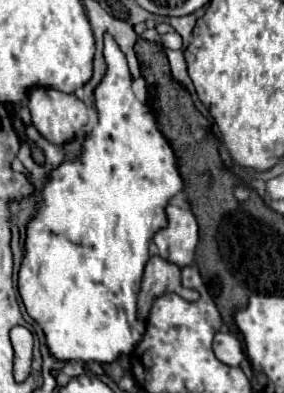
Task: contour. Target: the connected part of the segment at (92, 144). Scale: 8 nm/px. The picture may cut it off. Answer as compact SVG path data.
M105 35L103 55L107 61L107 73L95 89L99 123L83 141L81 157L71 163L61 163L59 169L49 175L49 185L41 191L43 201L35 205L35 217L26 225L27 253L19 269L19 293L27 313L41 325L49 353L63 363L113 363L121 355L129 355L141 341L145 325L137 319L137 287L149 259L149 241L159 229L167 227L167 201L183 189L175 155L157 129L149 107L137 101L131 89L133 79L125 55L109 35Z

